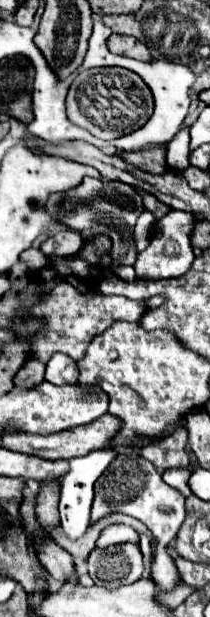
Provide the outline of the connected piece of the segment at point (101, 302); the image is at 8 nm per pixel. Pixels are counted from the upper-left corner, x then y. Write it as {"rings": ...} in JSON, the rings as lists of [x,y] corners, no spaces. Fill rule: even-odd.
{"rings":[[[59,281],[55,285],[55,289],[45,297],[45,301],[41,301],[33,307],[35,317],[47,319],[47,327],[31,337],[31,353],[43,363],[47,363],[49,357],[57,351],[79,361],[83,357],[87,345],[91,343],[91,339],[95,335],[103,333],[109,325],[113,325],[119,319],[139,321],[145,311],[143,305],[145,305],[145,301],[131,301],[125,297],[105,297],[99,291],[91,291],[89,297],[83,297],[73,289],[71,283]]]}

